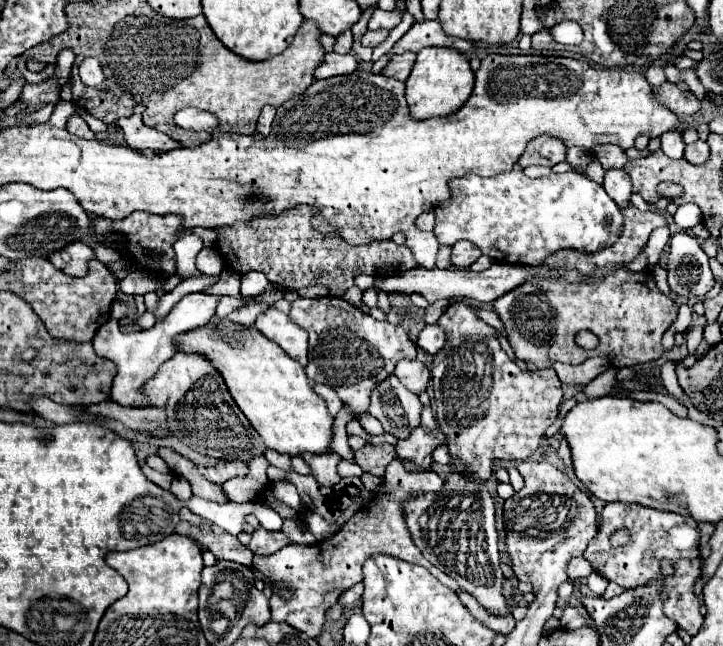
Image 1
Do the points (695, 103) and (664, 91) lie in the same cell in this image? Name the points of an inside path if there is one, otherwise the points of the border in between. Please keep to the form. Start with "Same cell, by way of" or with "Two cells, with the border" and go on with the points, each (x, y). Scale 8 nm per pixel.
Same cell, by way of (681, 99)

